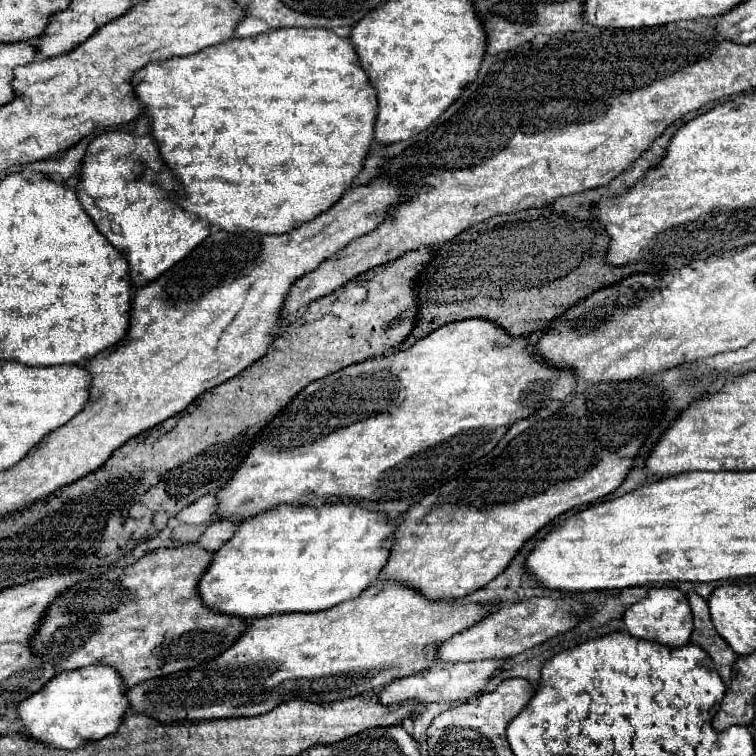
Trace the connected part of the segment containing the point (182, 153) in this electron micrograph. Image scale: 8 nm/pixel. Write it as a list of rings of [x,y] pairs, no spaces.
[[[277,28],[253,38],[231,38],[227,42],[207,46],[189,56],[177,56],[163,62],[151,62],[133,76],[133,90],[143,102],[145,112],[151,116],[151,134],[157,140],[159,152],[175,176],[185,184],[185,198],[179,198],[179,206],[199,216],[209,226],[221,230],[255,230],[263,234],[283,234],[305,222],[311,222],[321,212],[329,210],[351,182],[363,170],[363,162],[373,144],[377,94],[369,82],[369,76],[359,64],[357,52],[349,38],[337,36],[327,28]]]

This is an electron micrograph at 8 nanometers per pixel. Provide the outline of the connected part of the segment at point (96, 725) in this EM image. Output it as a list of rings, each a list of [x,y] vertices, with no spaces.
[[[87,666],[83,670],[59,672],[47,686],[19,704],[19,718],[29,738],[55,748],[75,750],[119,730],[131,708],[125,692],[123,678],[113,666]]]

